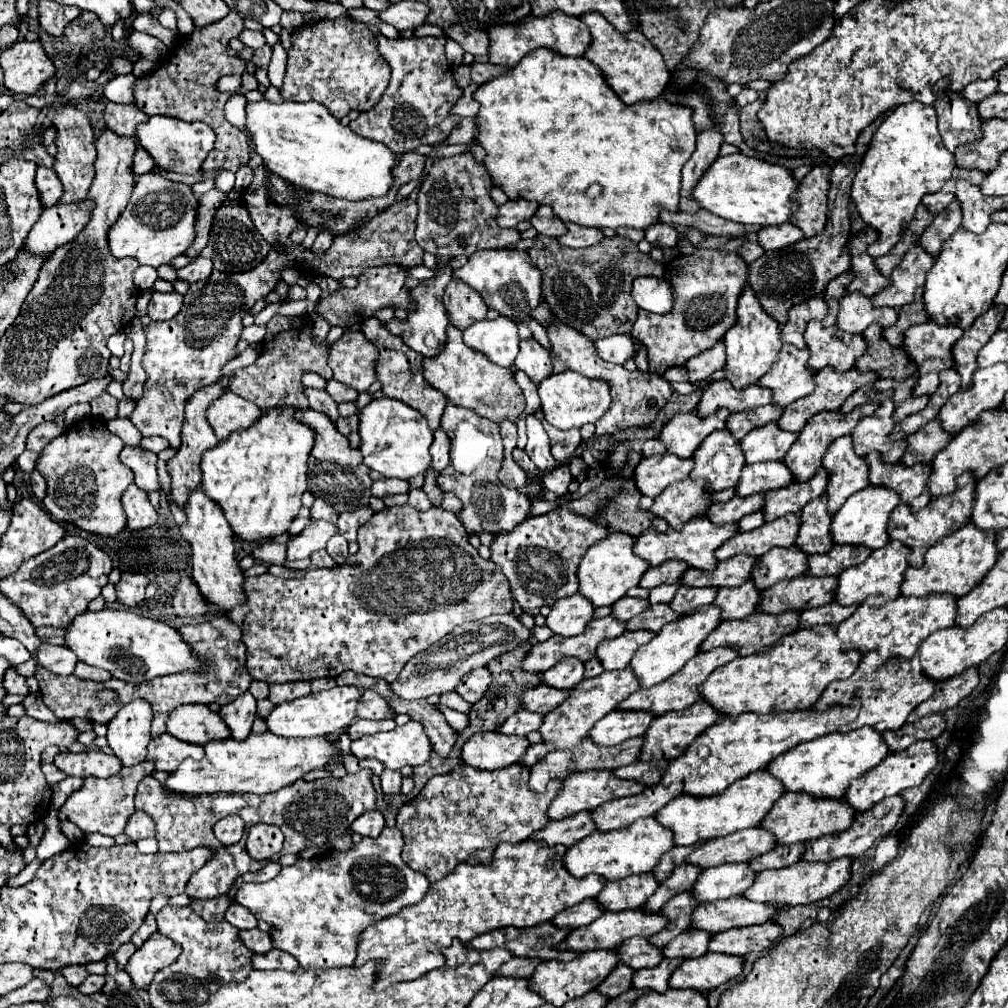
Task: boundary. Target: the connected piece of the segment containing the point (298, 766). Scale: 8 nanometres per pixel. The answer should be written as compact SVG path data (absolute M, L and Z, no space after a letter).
M251 733L245 741L225 739L209 741L205 747L205 757L201 761L185 759L175 773L169 775L165 787L175 793L199 795L199 793L255 793L265 795L279 791L301 779L311 771L327 771L331 761L341 761L343 753L337 749L335 741L327 737L309 739L287 739L273 733Z

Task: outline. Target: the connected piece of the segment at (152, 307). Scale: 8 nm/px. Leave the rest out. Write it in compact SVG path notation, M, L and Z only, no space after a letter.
M155 291L149 301L149 317L151 321L167 321L179 313L183 307L183 295L177 291L171 293L159 293Z

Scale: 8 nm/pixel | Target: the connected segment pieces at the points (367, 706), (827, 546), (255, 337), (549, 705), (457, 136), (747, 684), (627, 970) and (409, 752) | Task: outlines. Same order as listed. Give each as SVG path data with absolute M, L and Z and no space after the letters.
M363 691L363 697L359 701L357 717L361 719L393 719L395 713L387 705L387 701L375 693L375 691Z
M821 495L815 501L807 503L801 511L801 517L803 517L803 523L795 545L799 545L801 551L809 555L831 551L833 541L829 533L831 513L827 511L827 495Z
M249 325L249 327L243 329L241 339L247 341L249 345L259 345L261 339L263 339L263 335L265 335L265 329L263 329L263 327L259 327L259 325Z
M541 683L533 689L529 689L527 695L523 695L523 709L545 715L547 711L551 711L559 703L563 703L569 693L571 693L571 689L551 689L545 683Z
M465 117L463 123L459 123L459 127L453 129L453 133L449 135L449 139L445 143L463 143L463 145L467 145L467 143L473 141L475 135L477 135L477 123L475 123L475 119Z
M817 625L815 629L799 629L795 633L781 637L779 643L771 645L765 651L759 651L759 653L753 653L747 657L737 657L735 661L715 669L715 673L711 673L711 677L707 677L707 681L703 683L703 699L709 701L717 711L721 711L725 715L741 715L745 711L775 713L775 711L807 709L817 703L823 689L831 681L851 677L853 671L857 669L861 657L863 657L863 653L859 653L857 649L841 649L839 647L839 639L835 635L833 625Z
M617 965L613 971L611 971L611 975L599 985L599 991L603 993L603 995L607 995L607 997L619 997L621 993L625 993L625 991L629 991L631 989L631 981L633 981L633 969L629 967L629 965Z
M409 721L387 733L375 733L351 743L351 753L357 759L377 759L387 769L403 765L423 765L431 755L431 741L419 721Z

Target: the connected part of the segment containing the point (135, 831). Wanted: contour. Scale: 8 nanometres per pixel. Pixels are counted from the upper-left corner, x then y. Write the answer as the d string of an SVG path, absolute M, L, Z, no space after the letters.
M135 811L135 813L127 819L125 835L129 835L133 841L145 839L145 837L155 837L155 823L151 821L151 817L147 817L147 813Z

